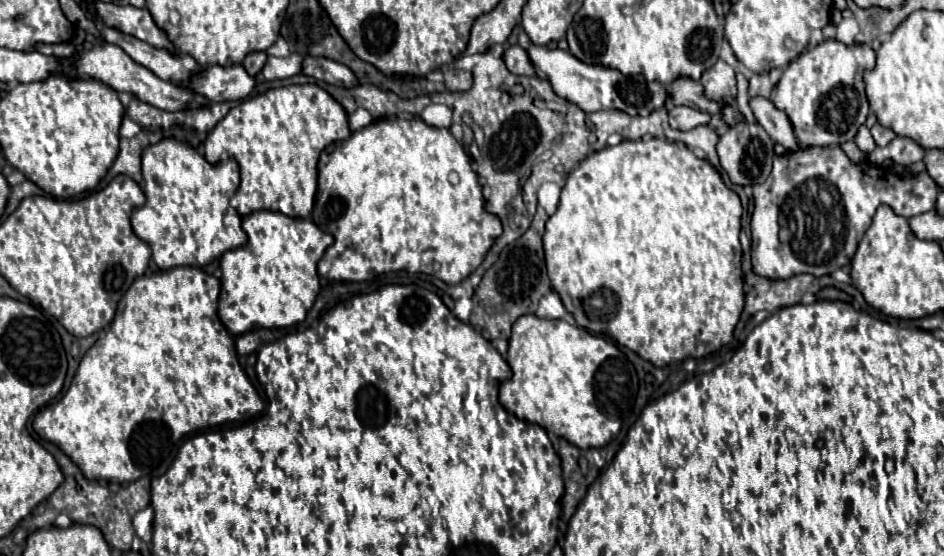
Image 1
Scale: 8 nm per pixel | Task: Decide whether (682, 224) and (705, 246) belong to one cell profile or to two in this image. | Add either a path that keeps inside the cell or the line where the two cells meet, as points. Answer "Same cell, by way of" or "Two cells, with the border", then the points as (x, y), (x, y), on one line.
Same cell, by way of (698, 248)

